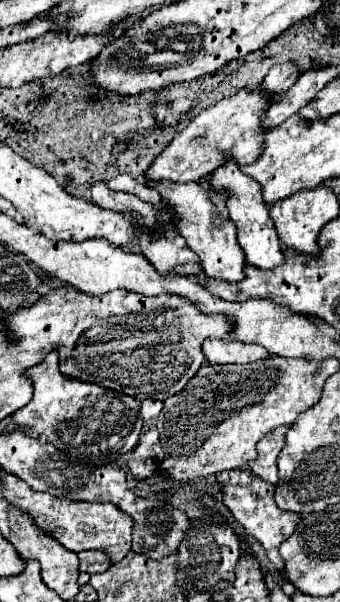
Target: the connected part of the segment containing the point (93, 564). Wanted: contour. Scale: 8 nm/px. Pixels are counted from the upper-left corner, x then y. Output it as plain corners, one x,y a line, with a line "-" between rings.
86,550
78,554
78,558
80,558
80,572
88,572
88,574
106,572
112,566
108,556
100,550

